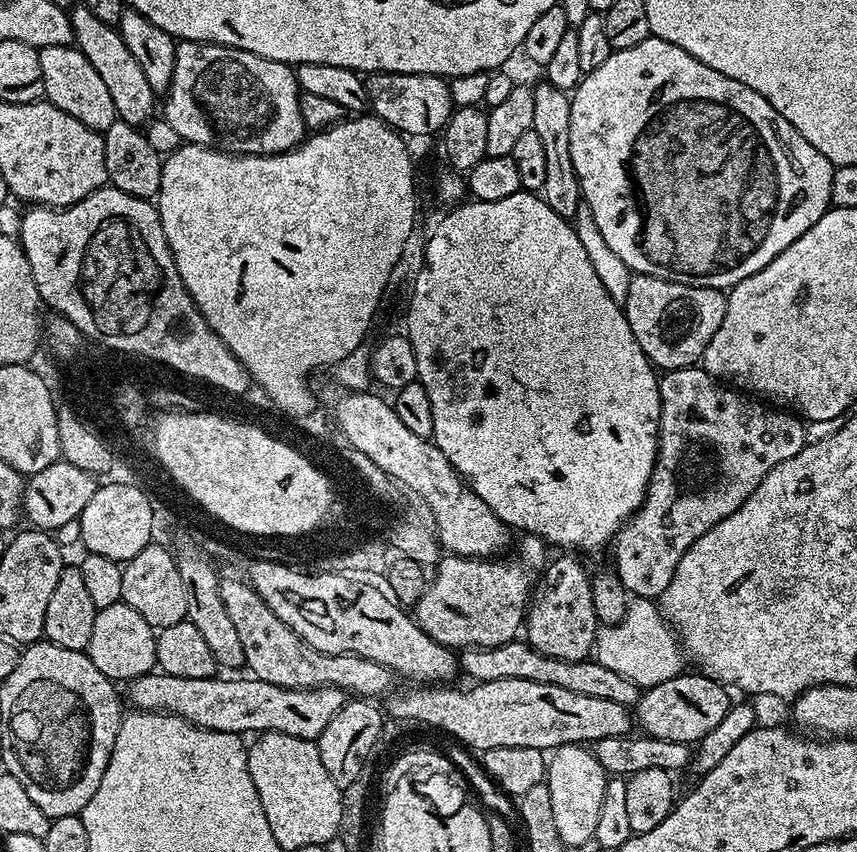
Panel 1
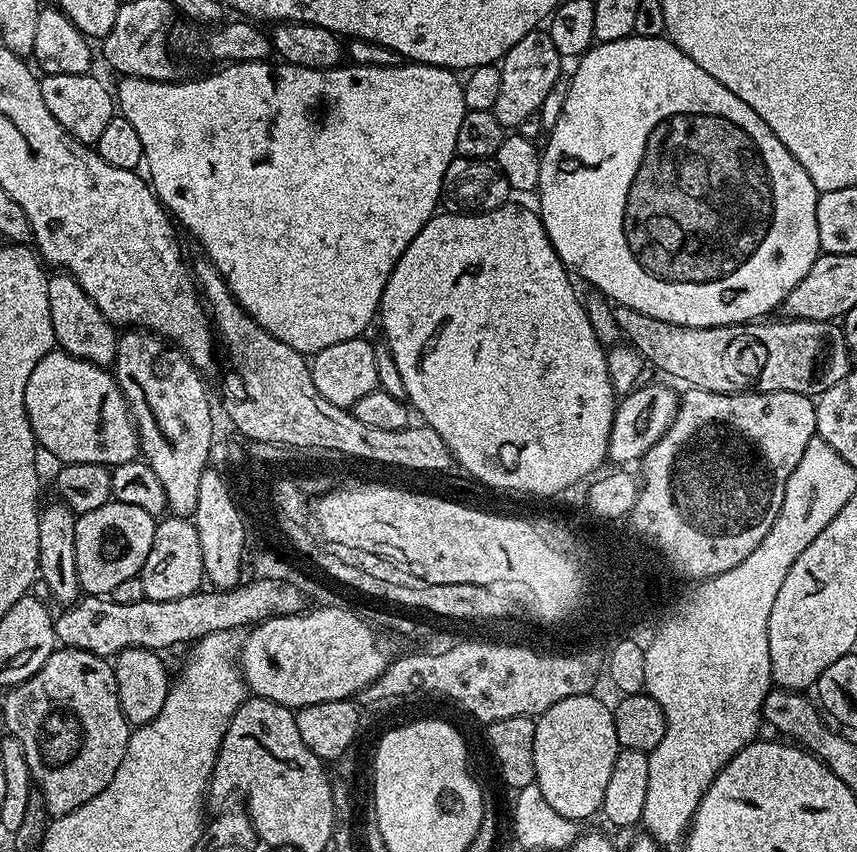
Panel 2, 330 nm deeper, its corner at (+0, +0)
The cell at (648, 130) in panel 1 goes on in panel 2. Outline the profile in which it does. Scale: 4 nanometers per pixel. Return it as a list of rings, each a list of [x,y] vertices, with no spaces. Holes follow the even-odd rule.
[[[633,34],[618,42],[606,42],[605,44],[596,42],[583,56],[579,57],[577,64],[580,65],[577,66],[576,73],[568,80],[564,112],[558,118],[558,126],[554,126],[547,133],[548,145],[543,145],[540,157],[542,170],[540,171],[540,187],[538,189],[538,197],[540,196],[538,215],[544,223],[546,234],[564,267],[568,269],[569,273],[576,275],[577,272],[583,283],[592,284],[598,290],[602,290],[602,294],[606,294],[613,305],[630,307],[641,314],[649,315],[650,318],[661,319],[662,322],[668,322],[682,328],[749,325],[767,317],[769,315],[767,312],[772,312],[775,308],[777,311],[783,305],[786,296],[794,290],[794,286],[798,286],[798,282],[802,282],[802,278],[806,278],[806,270],[810,270],[810,266],[814,266],[817,256],[821,255],[820,243],[818,242],[818,218],[816,217],[818,193],[814,182],[810,182],[810,174],[806,174],[806,170],[802,170],[802,162],[798,162],[798,158],[794,158],[794,154],[790,154],[790,150],[786,150],[786,146],[782,146],[782,142],[778,142],[778,134],[774,134],[774,130],[770,130],[770,126],[766,126],[766,122],[762,122],[762,118],[758,118],[758,114],[754,114],[754,110],[750,110],[750,106],[746,106],[746,102],[742,102],[742,98],[738,98],[738,94],[730,94],[730,90],[726,90],[726,86],[722,86],[722,82],[718,82],[718,78],[710,78],[710,74],[706,74],[706,70],[702,70],[702,66],[698,66],[698,62],[694,62],[694,58],[686,58],[686,54],[682,54],[682,50],[678,50],[678,46],[674,46],[671,40],[664,36],[642,38]]]

